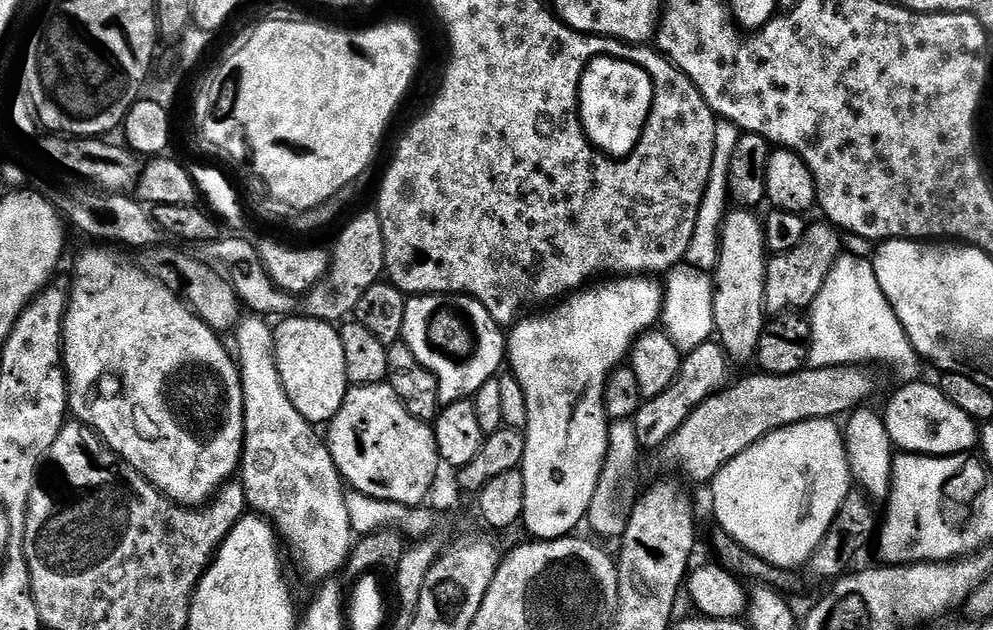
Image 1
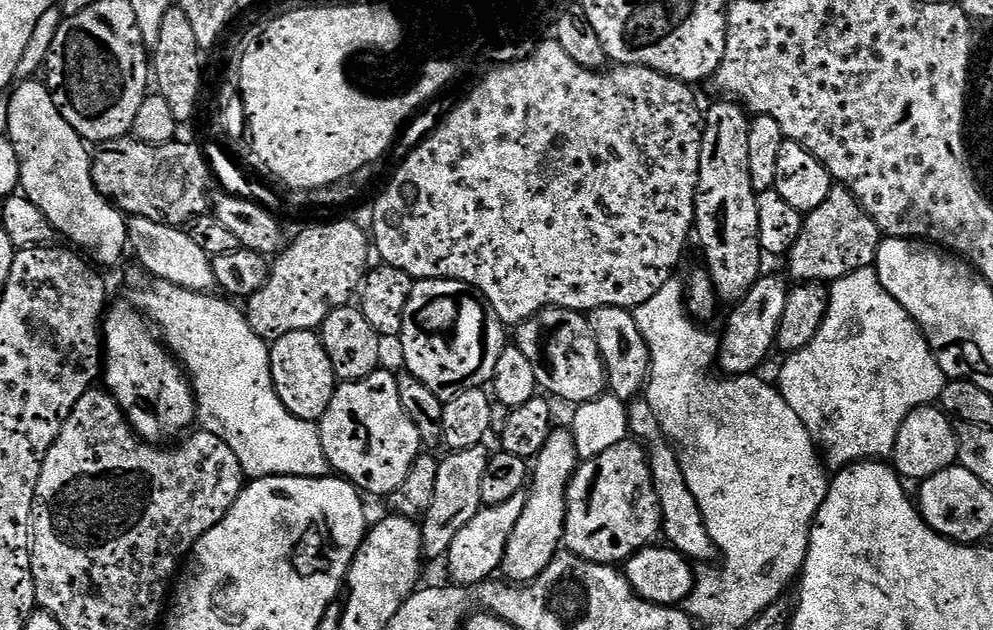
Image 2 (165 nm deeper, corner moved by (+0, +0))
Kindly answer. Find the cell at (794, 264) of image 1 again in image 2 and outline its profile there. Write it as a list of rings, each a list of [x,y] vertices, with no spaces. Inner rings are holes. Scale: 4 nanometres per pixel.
[[[835,185],[826,202],[805,215],[802,234],[799,235],[798,242],[791,247],[786,257],[788,272],[791,276],[789,279],[795,283],[830,284],[862,267],[872,266],[875,263],[881,239],[880,228],[861,207],[859,200],[843,185]]]

